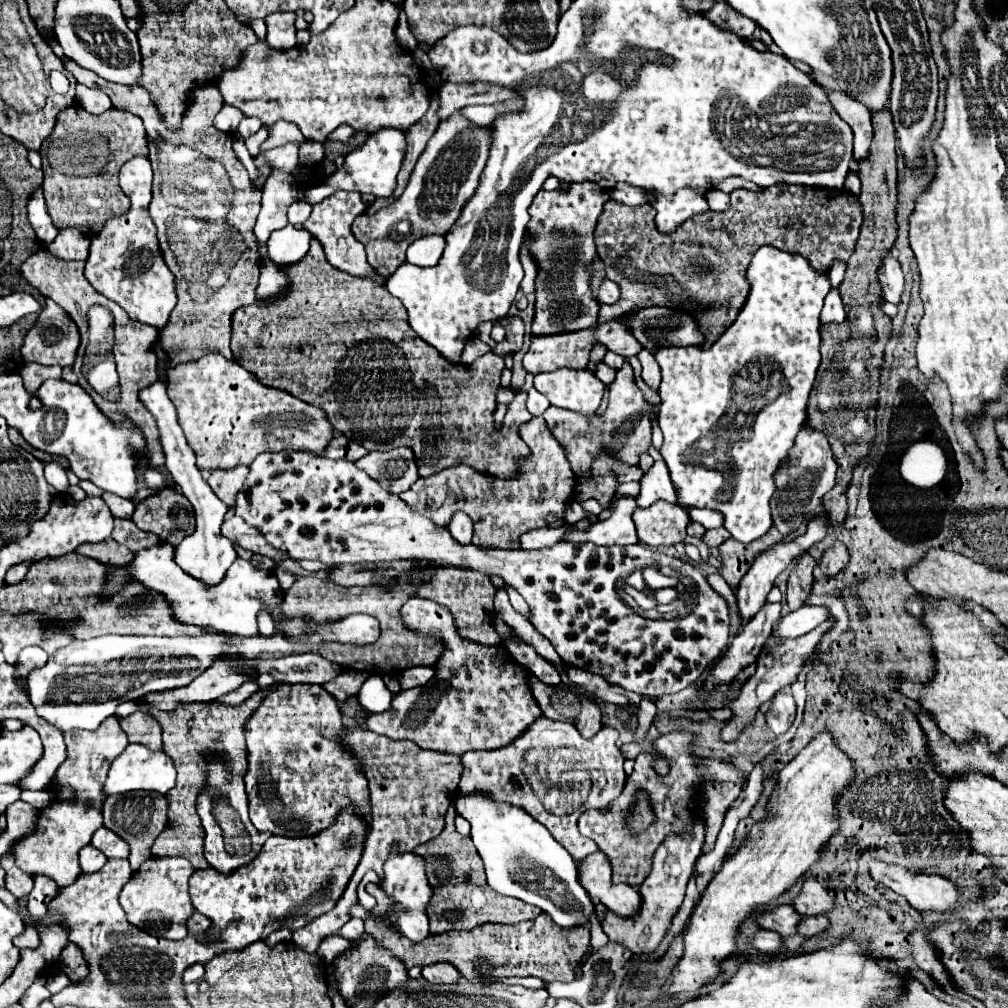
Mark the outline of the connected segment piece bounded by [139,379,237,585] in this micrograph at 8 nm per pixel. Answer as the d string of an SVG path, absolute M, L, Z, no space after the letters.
M157 379L151 387L145 387L143 391L139 391L139 401L155 417L155 423L159 427L159 441L161 441L161 447L163 447L163 453L165 453L165 467L167 467L167 471L173 475L175 483L181 487L181 493L191 501L191 505L193 505L193 509L197 513L197 529L195 529L195 533L191 533L189 537L185 537L177 545L177 549L175 549L175 561L177 561L177 565L183 571L191 573L197 579L203 579L203 583L207 581L209 585L215 585L215 583L219 583L223 579L225 571L237 559L237 551L233 549L231 541L219 533L219 527L221 527L223 517L229 511L229 507L223 501L219 501L215 497L215 493L211 491L211 487L203 481L201 471L195 465L195 453L187 445L185 435L183 435L183 431L181 431L181 427L177 423L175 405L167 397L165 383Z

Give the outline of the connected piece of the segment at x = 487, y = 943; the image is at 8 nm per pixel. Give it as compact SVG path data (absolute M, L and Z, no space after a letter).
M547 913L531 921L517 924L485 923L471 931L451 931L441 935L431 935L423 943L411 943L407 937L393 931L379 931L371 919L367 919L365 929L381 949L389 949L395 957L403 961L409 969L413 965L425 967L437 961L453 963L467 981L475 977L539 977L547 983L551 981L573 981L575 965L583 957L589 945L589 929L587 927L557 927Z

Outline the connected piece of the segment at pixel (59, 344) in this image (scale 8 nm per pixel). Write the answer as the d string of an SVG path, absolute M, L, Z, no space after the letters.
M45 299L45 307L39 313L37 323L25 335L25 343L21 347L21 355L25 361L35 361L41 365L73 365L75 353L79 347L79 331L73 319L51 299Z

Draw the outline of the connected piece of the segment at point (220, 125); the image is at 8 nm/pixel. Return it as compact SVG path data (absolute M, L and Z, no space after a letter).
M225 105L219 113L217 113L217 123L215 127L219 131L227 131L227 133L235 133L239 121L243 119L243 113L237 109L237 107L231 107L231 105Z

